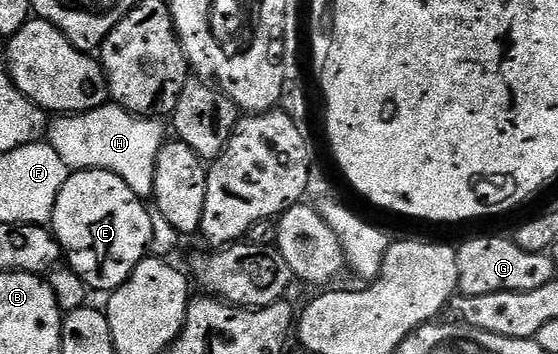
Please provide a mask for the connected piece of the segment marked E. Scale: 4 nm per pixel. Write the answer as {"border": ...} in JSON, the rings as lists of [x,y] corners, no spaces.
{"border":[[[82,169],[73,172],[58,191],[58,203],[54,203],[54,215],[50,222],[52,234],[58,239],[67,268],[74,270],[89,290],[96,289],[107,295],[117,289],[134,271],[143,257],[149,256],[152,244],[152,214],[149,206],[130,189],[118,175],[108,170]]]}

